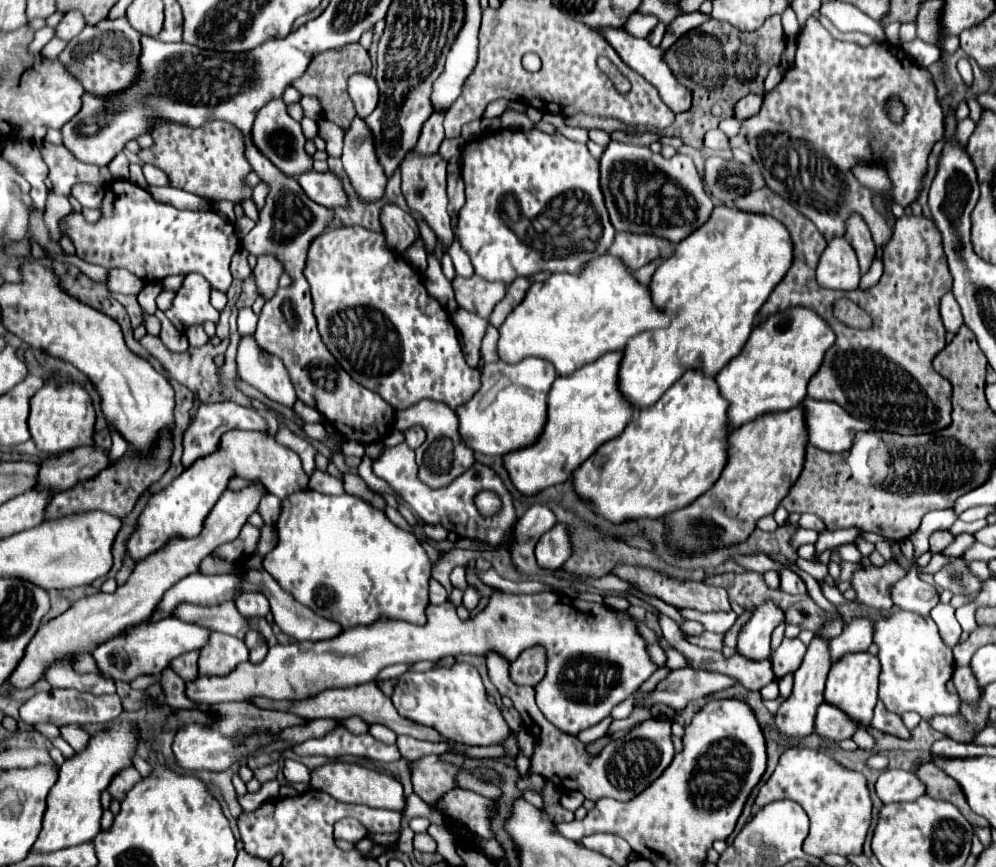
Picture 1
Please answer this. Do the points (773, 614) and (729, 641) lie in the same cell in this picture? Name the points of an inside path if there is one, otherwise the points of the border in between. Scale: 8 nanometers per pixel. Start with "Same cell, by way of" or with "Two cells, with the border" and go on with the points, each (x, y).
Two cells, with the border (737, 650), (737, 637), (739, 637), (739, 633), (741, 632), (741, 629), (743, 629), (743, 627), (747, 624), (747, 621), (751, 619), (753, 611)

